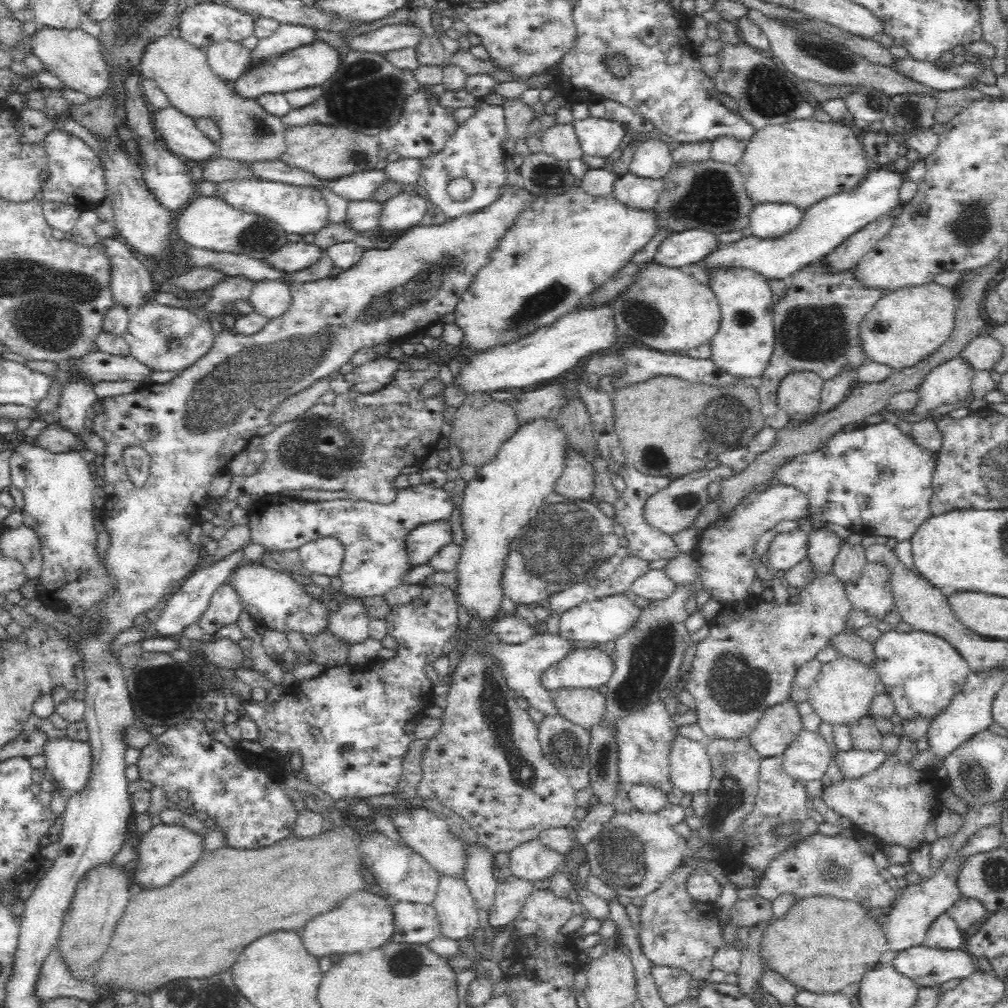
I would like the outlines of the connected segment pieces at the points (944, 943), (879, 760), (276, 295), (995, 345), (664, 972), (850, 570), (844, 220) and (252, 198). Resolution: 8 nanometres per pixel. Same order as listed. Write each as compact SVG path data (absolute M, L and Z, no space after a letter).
M947 913L939 916L932 923L923 944L927 947L942 950L965 949L963 945L962 929Z
M882 746L868 751L840 751L833 759L833 766L842 772L843 778L858 778L877 770L887 758Z
M275 280L258 281L250 290L247 300L253 311L268 320L282 316L290 306L292 298L288 286Z
M987 333L974 338L974 341L962 352L962 357L966 357L976 371L991 370L1002 356L1004 356L1004 344Z
M653 965L651 975L662 1001L667 1007L688 996L692 978L688 972L669 965Z
M840 543L838 552L832 560L832 572L841 581L854 580L867 563L866 549L860 544Z
M872 166L865 178L851 191L825 196L804 209L800 223L791 232L772 239L748 236L732 246L720 244L720 248L714 254L710 254L710 258L704 260L706 267L710 265L743 267L758 272L766 279L786 280L810 262L831 255L860 228L894 209L899 202L898 190L903 181L903 175L896 173L896 170L889 166Z
M254 176L235 177L216 183L216 190L214 190L212 197L230 205L236 212L270 220L285 235L296 234L301 237L307 234L314 235L329 224L327 222L328 208L326 202L312 185L286 184L262 180Z

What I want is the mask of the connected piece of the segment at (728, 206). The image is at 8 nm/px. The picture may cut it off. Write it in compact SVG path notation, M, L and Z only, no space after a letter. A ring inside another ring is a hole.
M708 159L707 161L683 167L672 167L665 176L666 188L657 201L656 209L660 211L660 227L670 228L676 231L701 229L714 235L726 234L726 232L740 232L749 227L750 212L754 209L754 201L745 189L742 173L737 165L719 163Z

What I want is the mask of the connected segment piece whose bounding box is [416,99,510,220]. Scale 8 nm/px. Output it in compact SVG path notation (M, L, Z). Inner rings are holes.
M478 99L473 107L474 114L454 128L454 132L451 132L438 152L426 158L418 158L416 182L426 190L430 202L442 211L448 220L456 220L460 216L474 216L490 204L495 204L505 181L503 162L510 154L502 147L508 139L502 105L488 104ZM455 176L466 176L473 180L474 194L470 200L455 202L446 194L446 184Z

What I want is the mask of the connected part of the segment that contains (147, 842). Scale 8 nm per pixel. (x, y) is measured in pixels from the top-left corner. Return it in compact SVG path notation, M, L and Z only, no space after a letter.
M158 824L146 832L137 845L138 861L133 864L133 875L143 887L166 886L189 871L204 856L204 840L188 828L176 824Z

